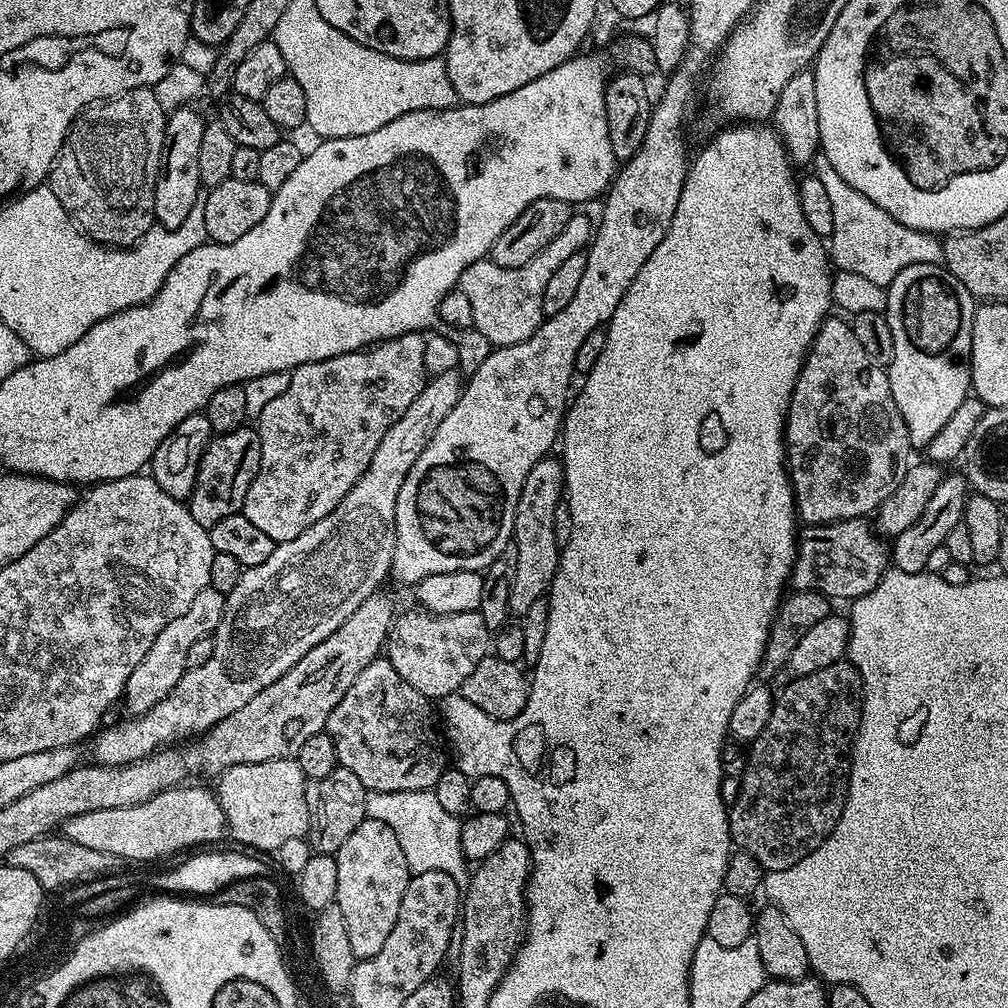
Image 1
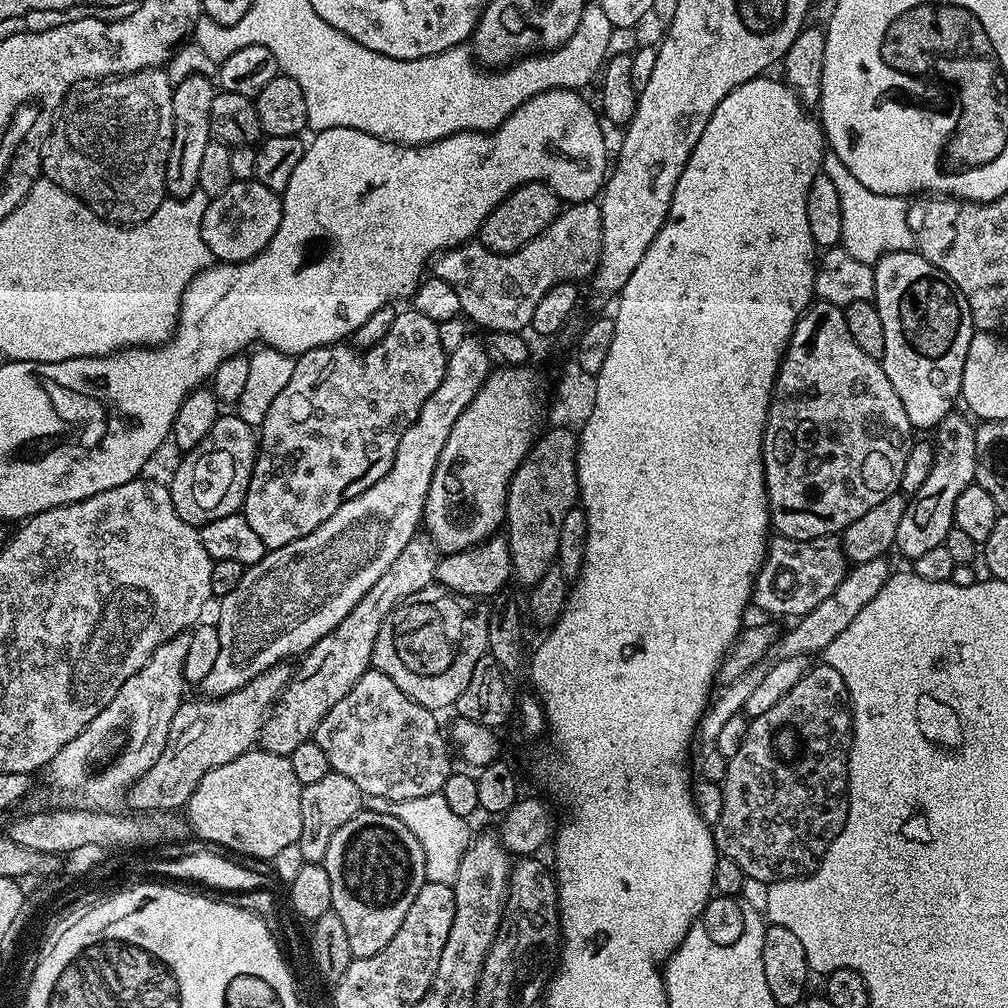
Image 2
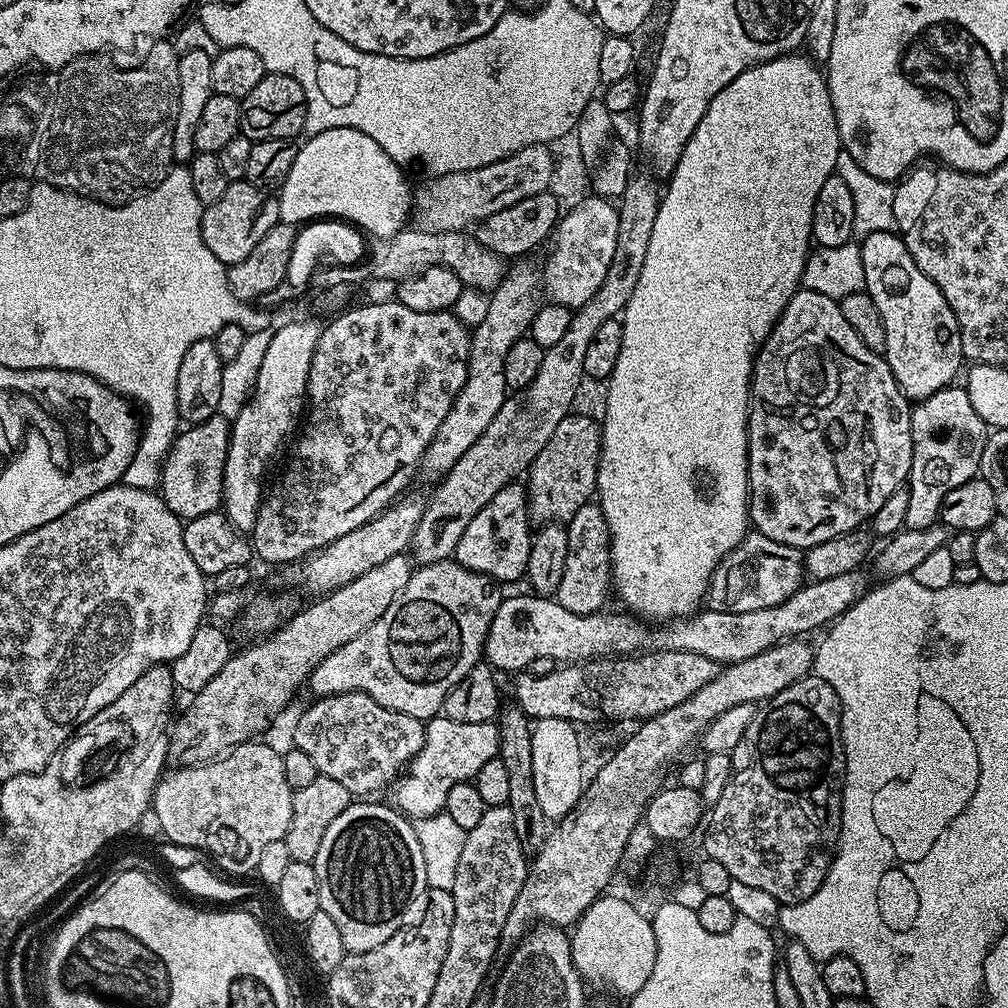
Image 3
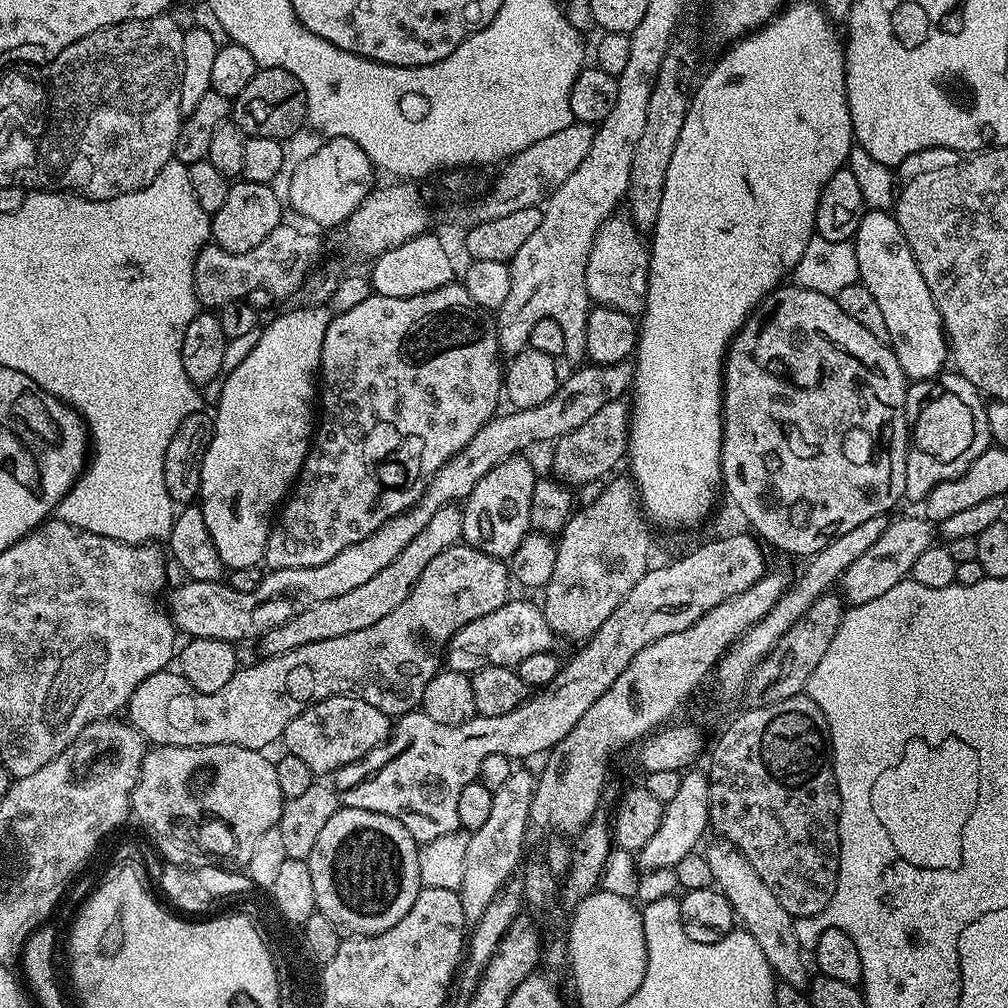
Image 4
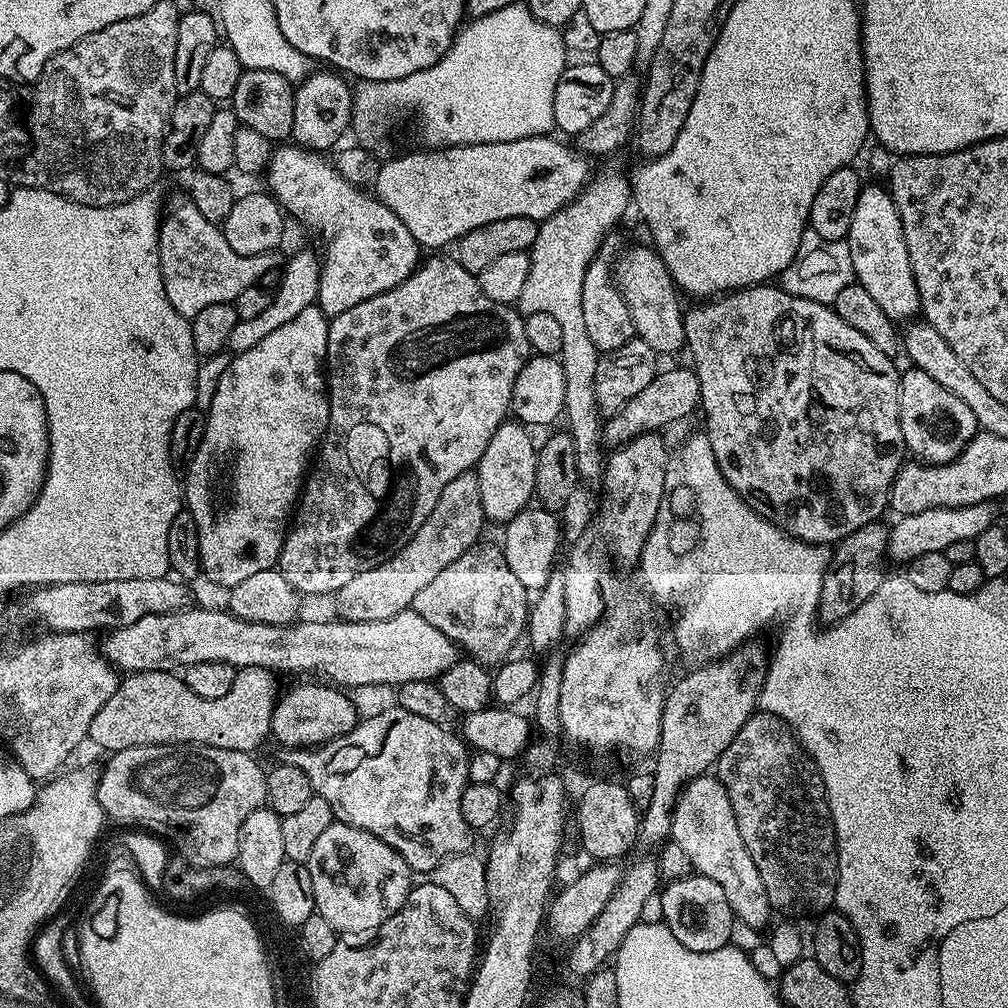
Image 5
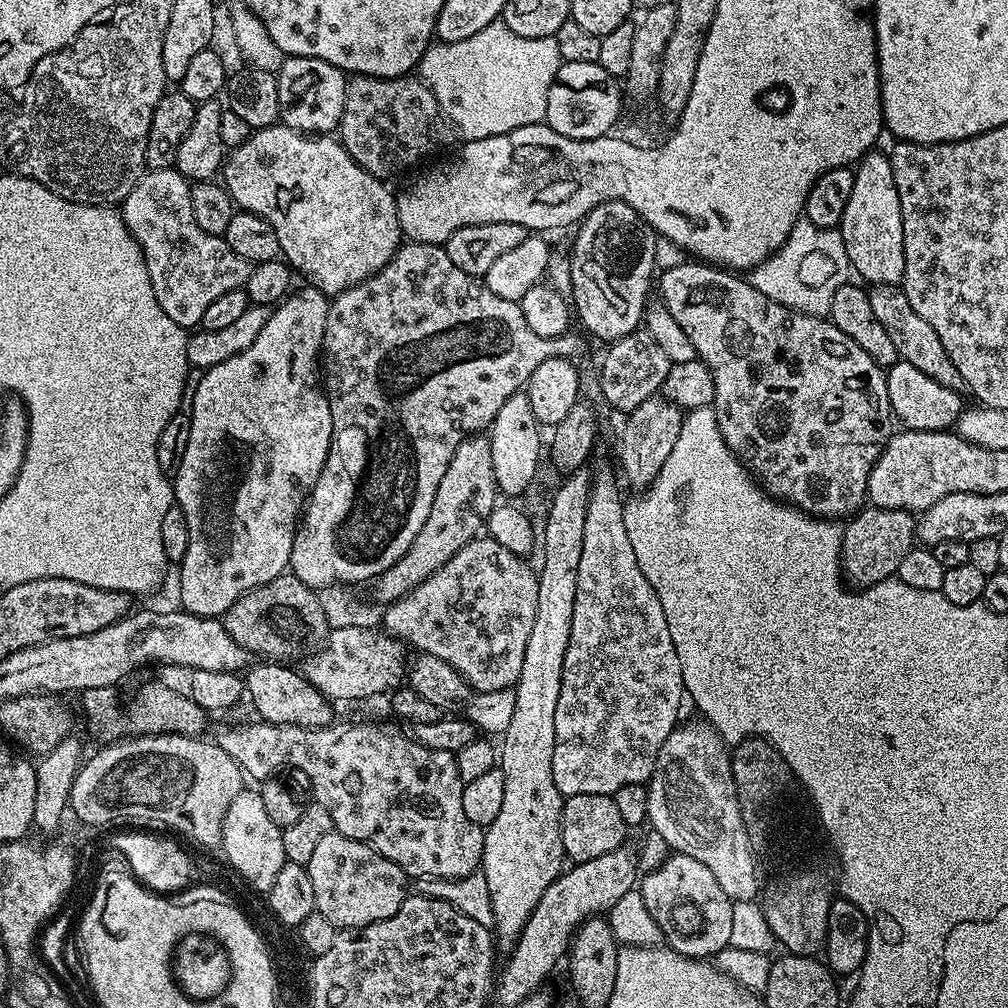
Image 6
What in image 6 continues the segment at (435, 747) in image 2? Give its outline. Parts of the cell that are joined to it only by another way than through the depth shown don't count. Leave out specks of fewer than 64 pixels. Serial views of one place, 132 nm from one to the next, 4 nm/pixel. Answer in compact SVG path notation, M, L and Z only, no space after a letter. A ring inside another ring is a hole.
M284 662L253 663L246 672L246 696L256 707L261 721L282 726L302 726L303 728L326 728L333 723L333 701L313 686L304 677L303 671L287 668Z

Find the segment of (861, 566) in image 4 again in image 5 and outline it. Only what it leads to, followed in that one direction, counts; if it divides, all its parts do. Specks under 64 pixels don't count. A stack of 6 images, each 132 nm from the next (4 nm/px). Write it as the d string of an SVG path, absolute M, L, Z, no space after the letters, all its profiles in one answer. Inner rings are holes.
M991 503L974 506L958 506L957 508L935 508L922 510L922 514L900 516L897 524L891 525L888 533L888 556L891 559L909 562L934 551L944 552L946 546L954 542L975 540L982 530L993 527L997 523L996 512Z

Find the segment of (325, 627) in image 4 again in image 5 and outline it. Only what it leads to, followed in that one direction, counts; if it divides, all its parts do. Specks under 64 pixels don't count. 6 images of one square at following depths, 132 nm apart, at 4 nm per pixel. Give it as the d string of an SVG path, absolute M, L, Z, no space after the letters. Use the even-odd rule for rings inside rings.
M475 471L458 474L438 494L438 502L434 510L422 522L422 526L386 562L374 566L370 570L362 570L362 574L354 574L346 586L342 586L334 594L334 600L340 603L339 619L350 622L382 622L386 618L394 618L394 614L402 614L412 608L414 598L450 562L455 562L466 554L466 550L475 548L481 543L480 531L486 527L484 511L482 510L482 490L478 490L478 478Z

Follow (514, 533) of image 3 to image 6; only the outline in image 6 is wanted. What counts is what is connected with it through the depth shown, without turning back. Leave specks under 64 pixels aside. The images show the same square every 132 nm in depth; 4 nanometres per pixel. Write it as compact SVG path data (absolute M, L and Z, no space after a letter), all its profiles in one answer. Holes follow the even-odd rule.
M521 390L502 402L502 410L492 420L487 433L490 458L494 462L497 489L508 496L520 496L532 484L540 468L540 432L542 425L534 418L527 391Z

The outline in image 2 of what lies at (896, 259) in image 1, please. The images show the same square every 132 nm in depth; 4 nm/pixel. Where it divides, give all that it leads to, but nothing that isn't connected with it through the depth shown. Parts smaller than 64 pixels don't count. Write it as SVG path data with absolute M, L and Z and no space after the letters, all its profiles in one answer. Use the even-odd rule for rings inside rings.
M830 150L824 153L822 175L834 182L838 190L838 199L842 205L842 238L840 244L858 262L875 265L886 254L891 252L910 252L916 247L916 239L910 230L908 221L909 201L903 196L874 194L867 186L862 186L854 174Z

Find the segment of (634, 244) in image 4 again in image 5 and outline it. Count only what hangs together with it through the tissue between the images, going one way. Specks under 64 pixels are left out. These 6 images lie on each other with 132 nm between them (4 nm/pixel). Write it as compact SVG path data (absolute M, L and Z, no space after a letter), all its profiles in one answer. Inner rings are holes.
M655 247L632 248L621 251L615 265L616 285L630 310L632 331L649 344L657 354L676 352L685 347L684 312L680 308L681 293Z

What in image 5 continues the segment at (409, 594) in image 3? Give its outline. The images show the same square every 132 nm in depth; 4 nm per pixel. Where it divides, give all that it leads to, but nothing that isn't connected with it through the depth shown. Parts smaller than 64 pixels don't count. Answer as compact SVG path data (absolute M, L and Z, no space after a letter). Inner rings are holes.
M481 542L477 544L475 548L466 550L466 554L462 554L462 558L458 558L455 562L450 562L450 566L446 566L446 570L442 570L442 574L438 574L438 578L434 578L434 582L428 583L426 587L420 591L418 598L414 598L412 608L421 614L431 613L431 608L436 608L434 623L438 630L442 630L442 634L446 634L446 638L453 640L455 644L463 649L463 651L467 653L471 659L475 660L476 663L485 666L499 666L513 655L514 651L512 651L512 647L514 647L519 640L522 640L522 637L525 635L528 626L528 613L530 611L530 592L518 582L517 575L507 566L503 551L501 551L497 545L495 548L492 544ZM250 666L237 671L234 686L230 686L230 691L223 698L198 698L198 694L194 694L194 690L190 690L190 686L186 686L179 675L171 672L133 672L117 683L106 706L102 706L98 714L94 714L87 739L93 740L98 747L105 748L105 753L108 754L151 744L194 744L206 748L255 753L256 747L264 739L267 741L272 734L272 715L278 699L276 680L277 673L270 669Z

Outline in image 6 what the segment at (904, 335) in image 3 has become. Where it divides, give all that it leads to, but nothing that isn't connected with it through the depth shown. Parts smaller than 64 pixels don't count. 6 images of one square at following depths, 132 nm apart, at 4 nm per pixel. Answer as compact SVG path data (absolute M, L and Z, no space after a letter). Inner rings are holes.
M871 151L854 168L854 190L850 202L846 202L846 214L842 214L839 229L842 242L846 246L851 271L861 276L861 281L869 280L869 285L895 284L904 279L904 243L902 242L902 206L898 202L898 186L894 186L894 170L890 170L888 157L878 151Z

